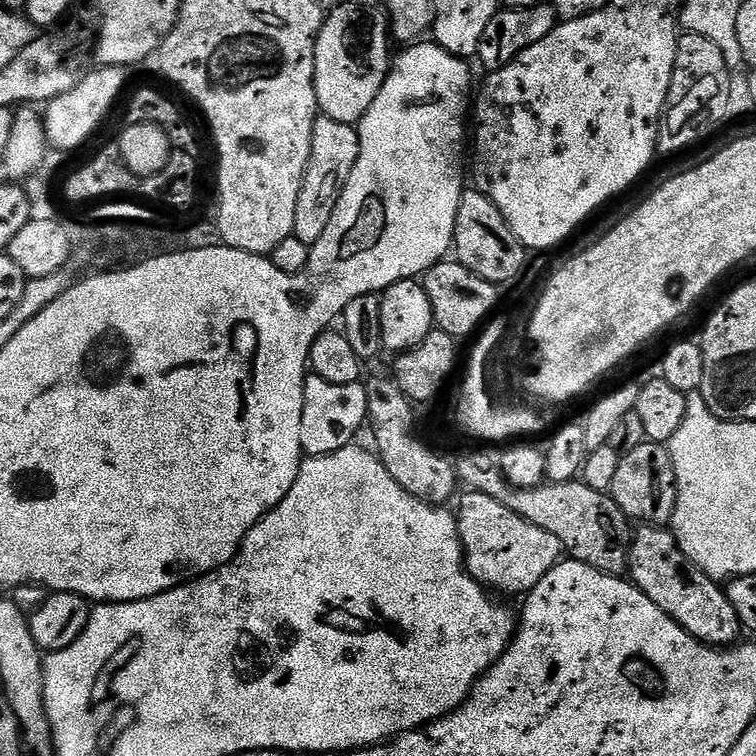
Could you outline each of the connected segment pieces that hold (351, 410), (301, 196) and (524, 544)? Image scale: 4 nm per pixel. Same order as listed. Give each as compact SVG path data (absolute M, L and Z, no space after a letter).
M309 375L304 382L302 450L305 457L329 456L357 439L368 418L368 389L363 383L337 386L326 378Z
M323 114L317 115L314 122L314 134L310 142L310 158L304 171L302 190L298 194L298 210L294 210L294 234L302 242L313 245L322 238L326 226L330 226L330 218L334 218L334 210L338 206L338 198L350 178L350 170L354 170L354 162L358 162L360 153L360 134L353 125L346 122L334 122L334 118Z
M471 490L463 494L464 497L459 497L460 509L455 509L454 515L468 573L493 593L523 597L532 592L565 555L562 542L558 542L555 534L526 522L526 518L514 514L514 510L486 494Z

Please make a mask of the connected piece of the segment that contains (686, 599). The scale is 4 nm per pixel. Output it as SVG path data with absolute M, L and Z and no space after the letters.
M640 526L635 529L632 547L628 550L628 572L637 588L654 602L667 616L674 618L678 626L682 626L696 640L708 644L711 648L726 648L735 645L741 639L742 625L738 618L738 610L730 602L727 591L717 581L710 579L706 573L681 550L680 543L664 526Z

